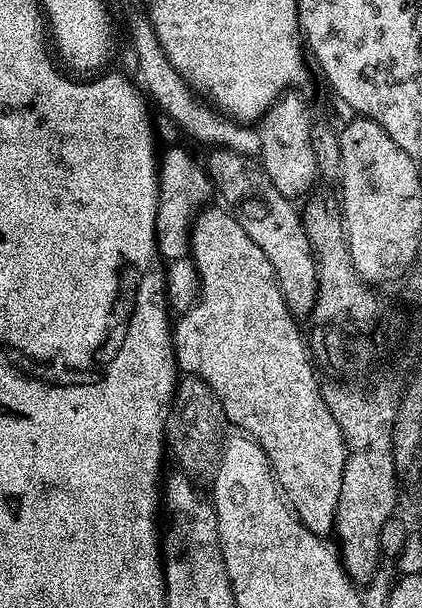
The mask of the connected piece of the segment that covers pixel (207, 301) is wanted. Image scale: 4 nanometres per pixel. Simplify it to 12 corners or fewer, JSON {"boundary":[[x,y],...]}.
{"boundary":[[204,207],[175,363],[330,537],[346,444],[269,259]]}

